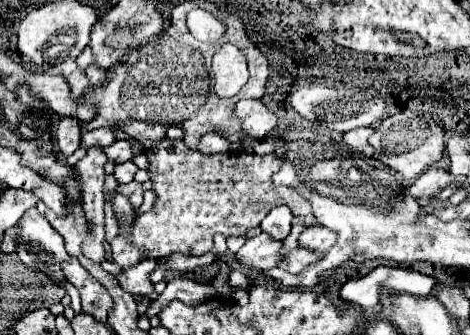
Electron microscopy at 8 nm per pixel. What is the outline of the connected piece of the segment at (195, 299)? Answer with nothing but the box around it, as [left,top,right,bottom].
[147,279,217,318]

